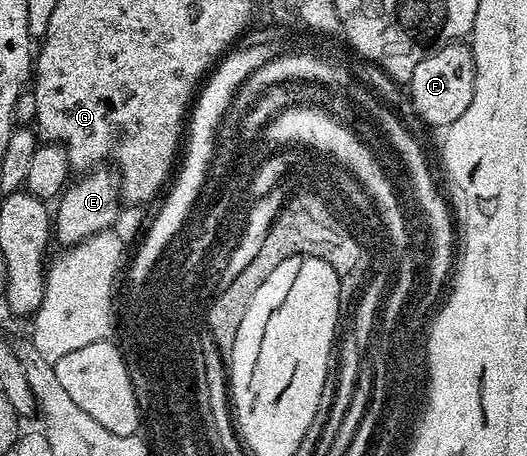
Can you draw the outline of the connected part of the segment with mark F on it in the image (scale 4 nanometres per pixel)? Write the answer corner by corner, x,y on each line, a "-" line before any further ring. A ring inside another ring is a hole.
446,42
433,50
427,51
422,57
422,61
412,70
412,78
408,81
410,88
410,100
414,103
414,108
418,111
418,116
426,124
431,124
434,128
445,130
450,127
464,110
472,102
474,93
474,49
466,42

